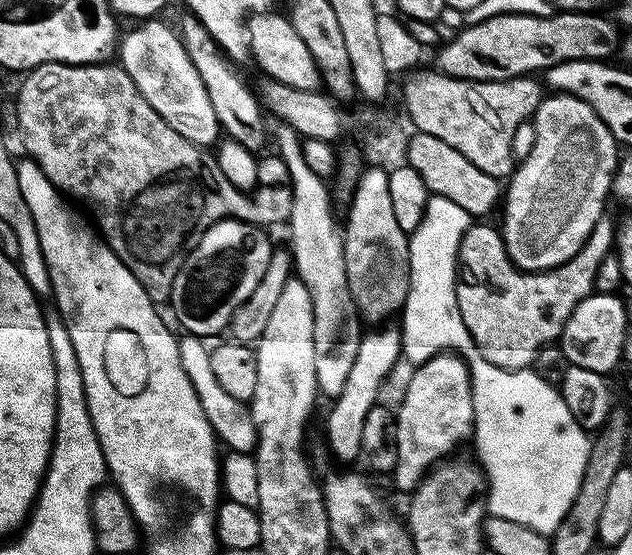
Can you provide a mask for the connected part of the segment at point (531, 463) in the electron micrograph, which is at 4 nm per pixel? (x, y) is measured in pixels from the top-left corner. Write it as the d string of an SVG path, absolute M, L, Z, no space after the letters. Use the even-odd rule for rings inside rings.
M438 194L432 195L425 209L419 228L409 235L409 295L405 308L399 315L401 331L401 352L404 361L420 364L431 360L436 354L452 352L461 357L469 366L469 379L473 389L473 437L471 446L477 449L475 455L487 483L487 510L494 518L515 520L535 532L549 536L559 528L567 508L579 492L583 480L583 468L587 468L590 435L571 416L571 408L563 400L560 389L550 379L541 378L537 371L504 370L479 352L463 316L459 316L457 303L457 253L463 236L469 230L471 216L459 204Z

